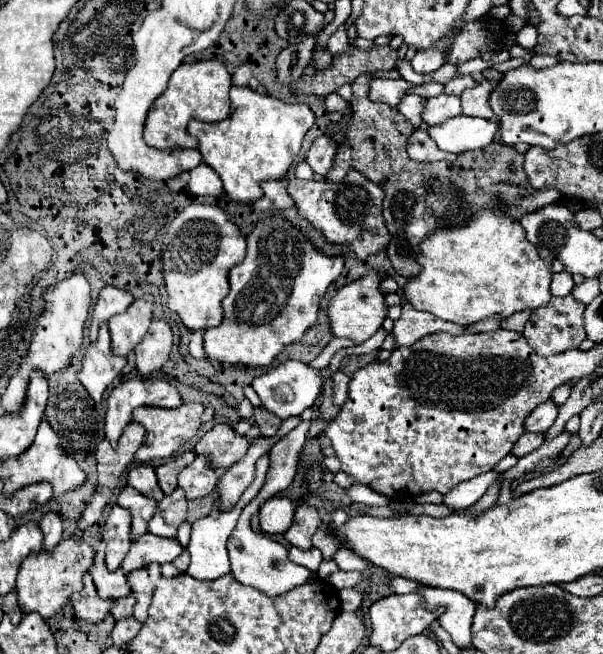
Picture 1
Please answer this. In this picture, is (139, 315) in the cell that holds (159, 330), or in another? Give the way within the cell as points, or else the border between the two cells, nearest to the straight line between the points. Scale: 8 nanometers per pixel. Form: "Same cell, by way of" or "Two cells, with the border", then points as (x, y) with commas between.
Two cells, with the border (132, 353), (136, 345), (148, 333), (152, 319)

